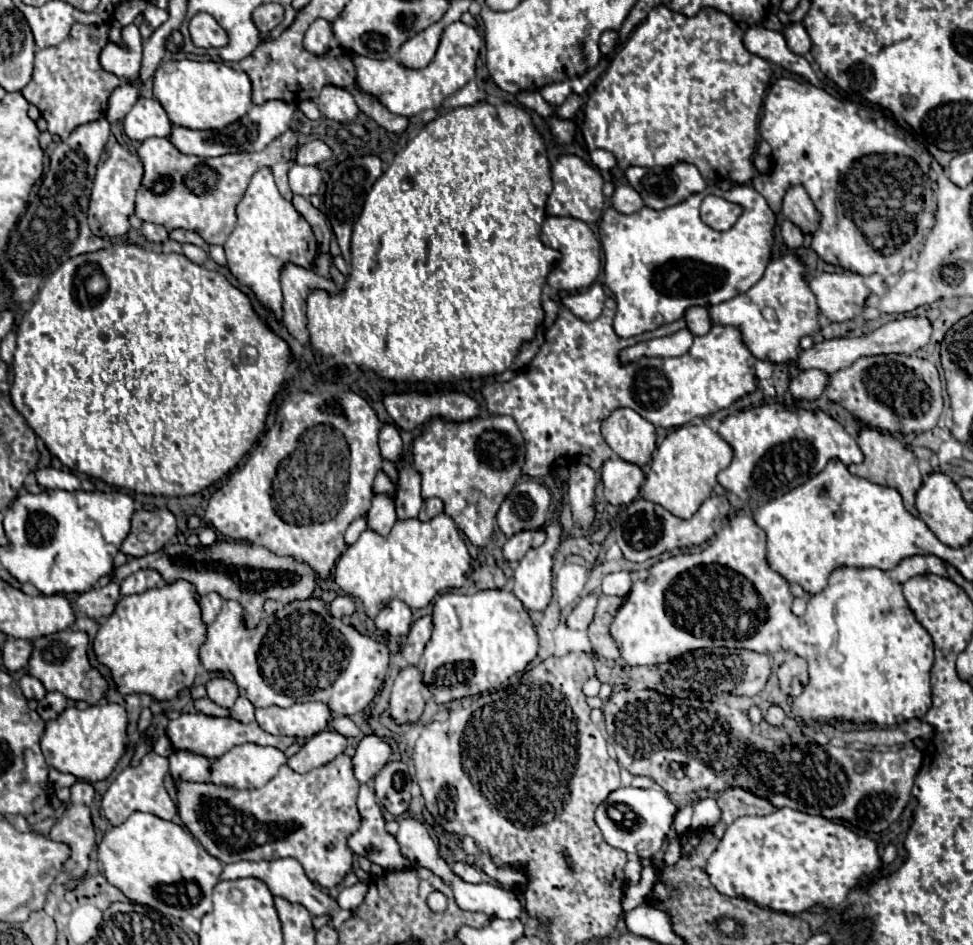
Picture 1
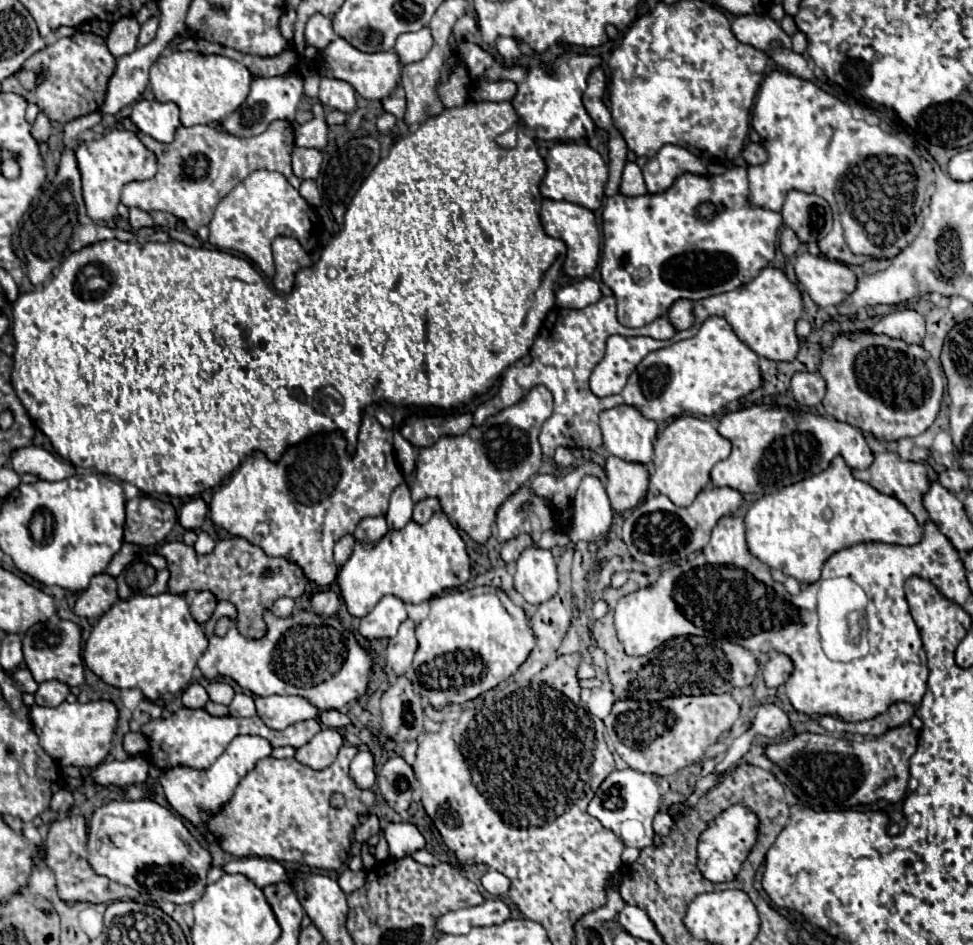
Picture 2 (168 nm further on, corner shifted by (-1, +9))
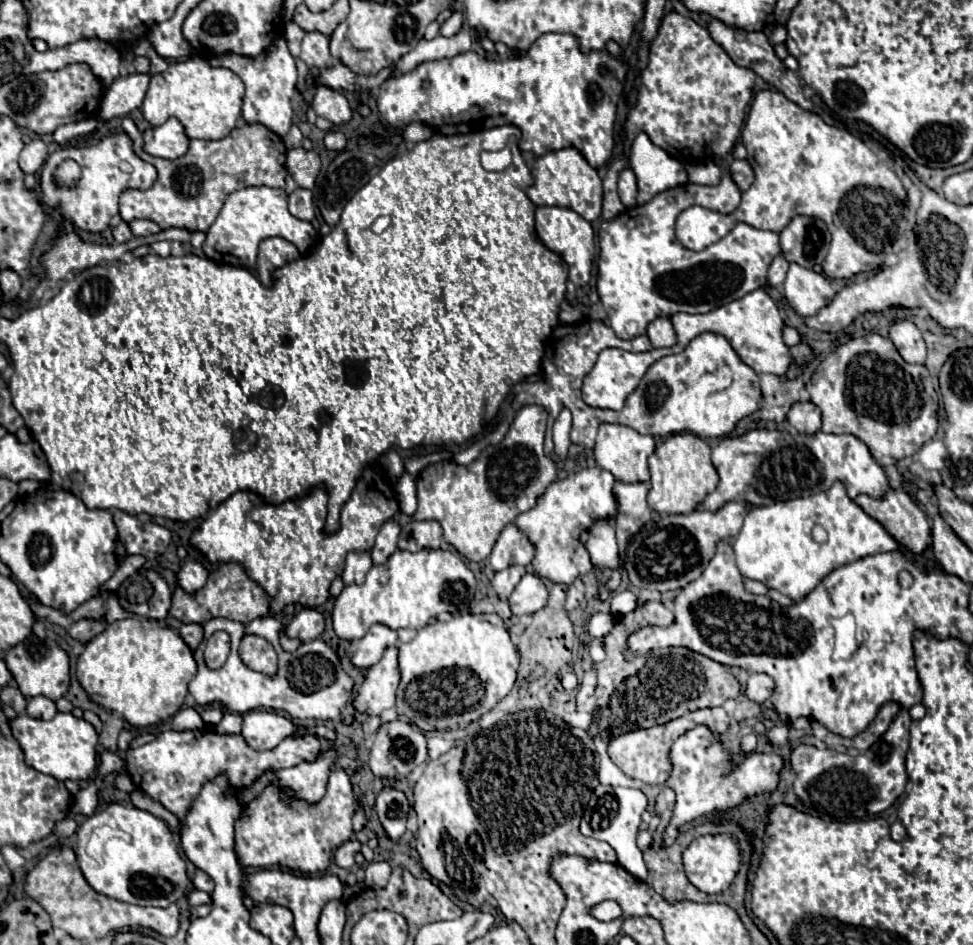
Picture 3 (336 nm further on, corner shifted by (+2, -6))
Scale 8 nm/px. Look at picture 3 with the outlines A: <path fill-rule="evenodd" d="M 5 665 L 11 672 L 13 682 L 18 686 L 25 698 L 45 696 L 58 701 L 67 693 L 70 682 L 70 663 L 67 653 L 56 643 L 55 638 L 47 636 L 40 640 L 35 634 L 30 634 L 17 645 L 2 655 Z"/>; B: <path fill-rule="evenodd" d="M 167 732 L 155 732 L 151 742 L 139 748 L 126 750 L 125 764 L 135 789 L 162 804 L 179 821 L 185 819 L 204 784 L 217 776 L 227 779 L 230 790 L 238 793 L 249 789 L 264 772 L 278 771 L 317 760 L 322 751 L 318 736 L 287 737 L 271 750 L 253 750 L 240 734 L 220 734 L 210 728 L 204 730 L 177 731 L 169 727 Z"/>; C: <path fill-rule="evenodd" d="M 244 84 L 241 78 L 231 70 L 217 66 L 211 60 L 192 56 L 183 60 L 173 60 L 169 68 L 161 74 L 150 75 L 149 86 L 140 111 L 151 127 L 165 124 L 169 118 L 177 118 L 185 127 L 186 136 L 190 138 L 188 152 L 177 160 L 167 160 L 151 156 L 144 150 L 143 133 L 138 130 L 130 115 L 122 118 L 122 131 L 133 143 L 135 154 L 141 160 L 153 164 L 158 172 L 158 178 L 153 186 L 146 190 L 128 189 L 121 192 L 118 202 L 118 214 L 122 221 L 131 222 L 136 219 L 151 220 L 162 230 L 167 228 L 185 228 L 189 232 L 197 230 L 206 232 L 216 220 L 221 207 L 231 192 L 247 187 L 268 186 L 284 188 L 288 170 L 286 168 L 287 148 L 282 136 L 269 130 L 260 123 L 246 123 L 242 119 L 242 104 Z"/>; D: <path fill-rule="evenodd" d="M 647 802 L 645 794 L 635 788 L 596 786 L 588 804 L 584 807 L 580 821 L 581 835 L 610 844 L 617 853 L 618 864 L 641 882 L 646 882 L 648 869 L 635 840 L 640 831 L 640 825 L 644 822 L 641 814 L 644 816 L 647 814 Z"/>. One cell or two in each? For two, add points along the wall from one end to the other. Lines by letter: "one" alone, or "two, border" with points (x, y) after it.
A: one
B: one
C: two, border (240, 117), (235, 127), (219, 139), (190, 139)
D: one

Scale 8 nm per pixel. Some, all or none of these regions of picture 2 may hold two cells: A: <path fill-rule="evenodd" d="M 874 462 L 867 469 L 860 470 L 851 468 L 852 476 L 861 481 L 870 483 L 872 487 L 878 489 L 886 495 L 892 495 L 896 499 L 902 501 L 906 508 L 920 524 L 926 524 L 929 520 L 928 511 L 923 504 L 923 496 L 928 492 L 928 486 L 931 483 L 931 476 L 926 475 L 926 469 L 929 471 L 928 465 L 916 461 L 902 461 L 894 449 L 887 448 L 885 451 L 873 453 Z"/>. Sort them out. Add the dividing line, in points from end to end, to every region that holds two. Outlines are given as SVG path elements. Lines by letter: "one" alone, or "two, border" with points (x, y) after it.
A: one

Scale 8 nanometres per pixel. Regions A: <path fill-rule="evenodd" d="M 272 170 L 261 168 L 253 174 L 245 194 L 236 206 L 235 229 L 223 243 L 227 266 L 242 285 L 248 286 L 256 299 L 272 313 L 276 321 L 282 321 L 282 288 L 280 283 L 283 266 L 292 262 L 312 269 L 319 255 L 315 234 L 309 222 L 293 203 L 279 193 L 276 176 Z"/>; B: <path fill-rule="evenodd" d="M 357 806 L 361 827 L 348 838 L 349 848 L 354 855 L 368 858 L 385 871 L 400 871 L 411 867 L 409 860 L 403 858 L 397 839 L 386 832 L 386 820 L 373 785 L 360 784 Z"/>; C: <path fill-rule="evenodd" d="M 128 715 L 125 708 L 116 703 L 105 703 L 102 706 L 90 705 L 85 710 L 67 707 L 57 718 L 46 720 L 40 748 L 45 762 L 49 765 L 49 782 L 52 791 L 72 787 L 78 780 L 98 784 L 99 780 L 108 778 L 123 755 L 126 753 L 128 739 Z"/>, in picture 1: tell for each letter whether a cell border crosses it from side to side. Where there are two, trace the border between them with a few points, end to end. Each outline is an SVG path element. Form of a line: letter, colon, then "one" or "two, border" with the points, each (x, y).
A: one
B: one
C: two, border (50, 767), (52, 766), (59, 771), (71, 773), (78, 779)

